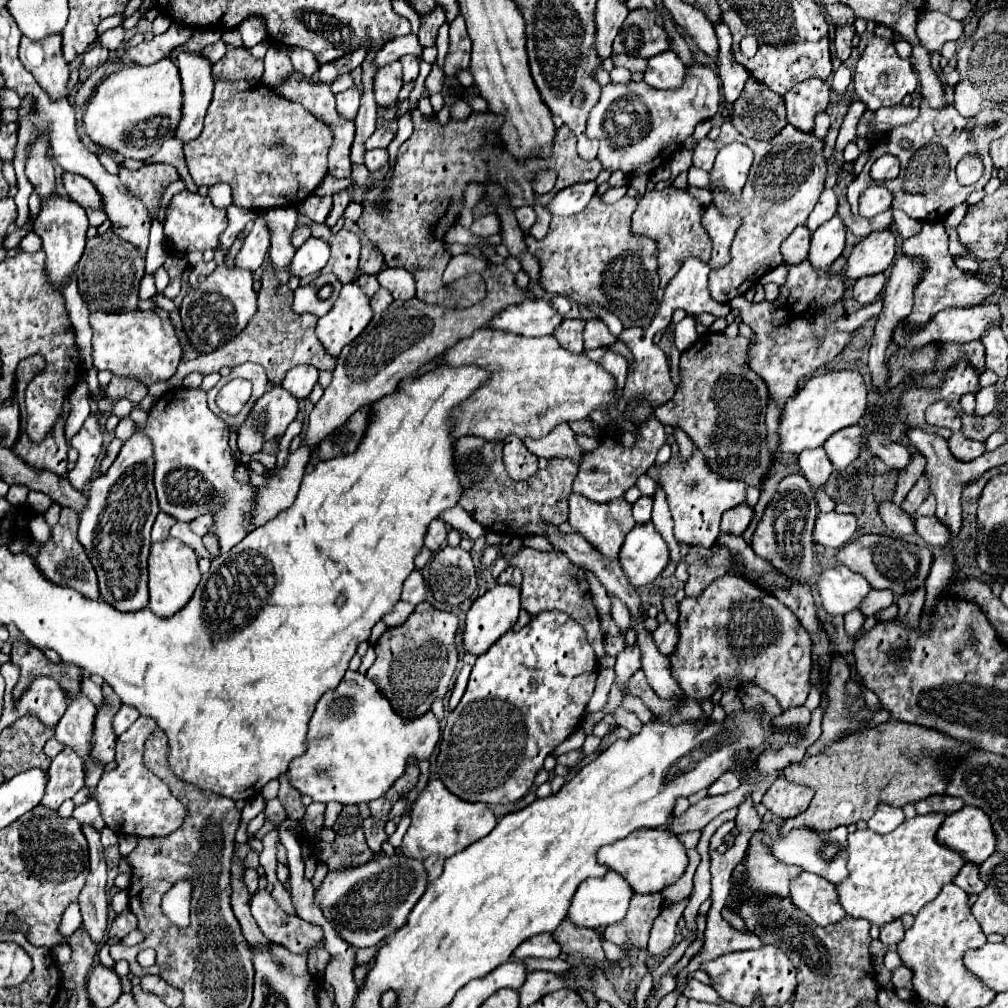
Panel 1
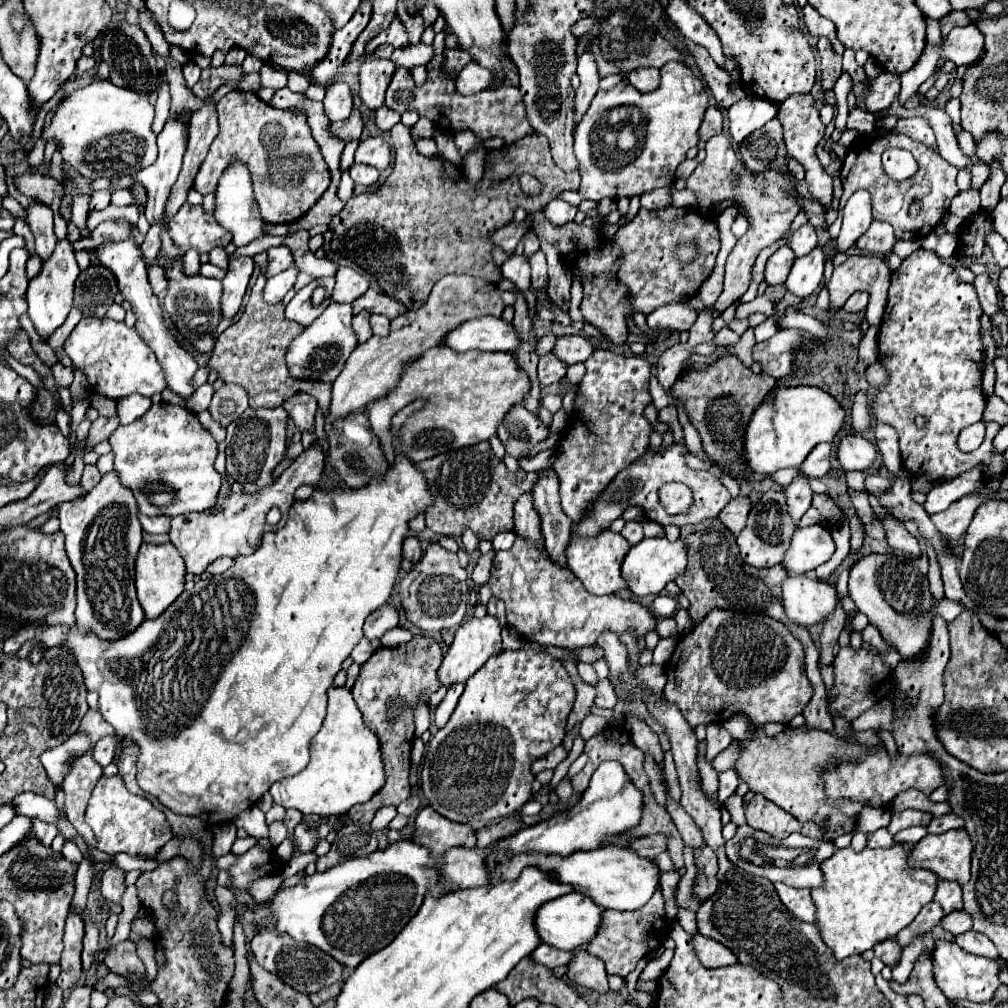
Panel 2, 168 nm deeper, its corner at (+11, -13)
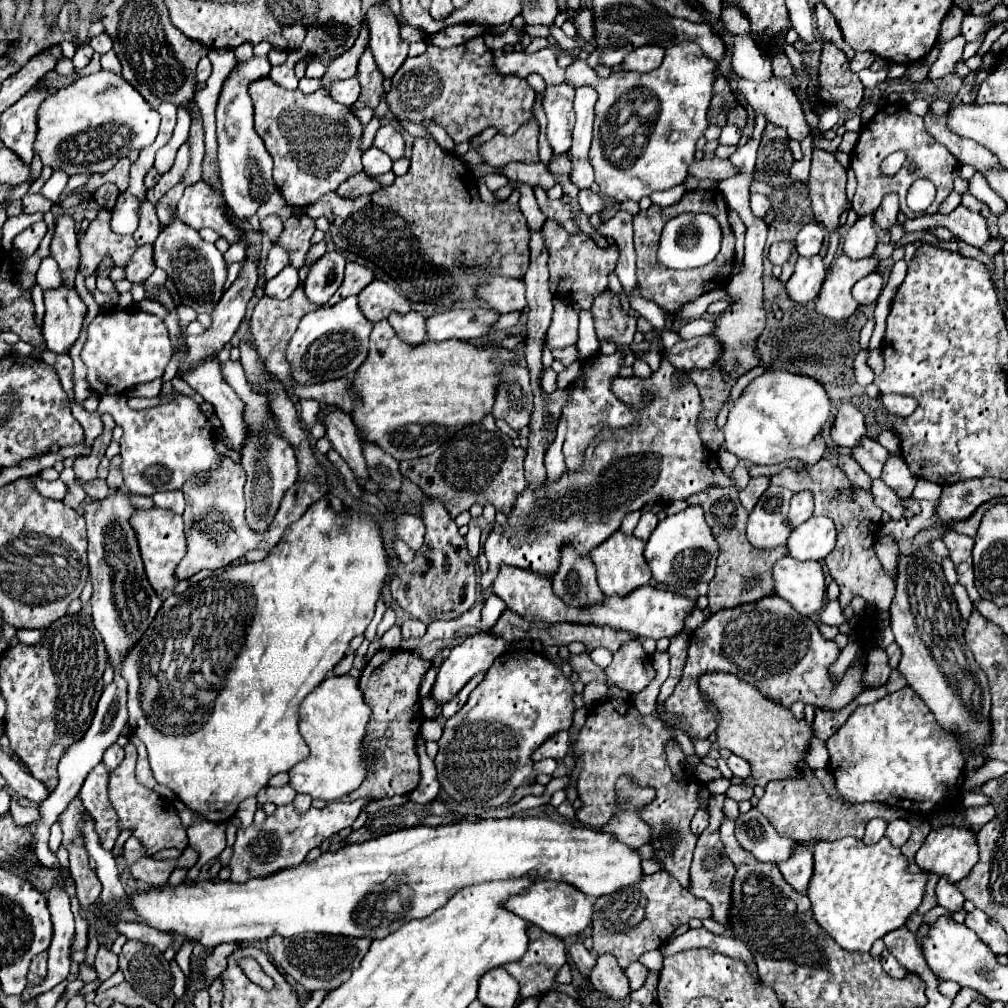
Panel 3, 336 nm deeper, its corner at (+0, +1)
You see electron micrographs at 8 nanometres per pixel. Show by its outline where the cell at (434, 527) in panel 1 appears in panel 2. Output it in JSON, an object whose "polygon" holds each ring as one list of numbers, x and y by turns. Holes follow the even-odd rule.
{"polygon":[[414,536,406,538,404,544,402,544,402,558,410,560,412,564,416,564,420,560,420,556,422,556,422,548,420,548,418,538,414,538]]}

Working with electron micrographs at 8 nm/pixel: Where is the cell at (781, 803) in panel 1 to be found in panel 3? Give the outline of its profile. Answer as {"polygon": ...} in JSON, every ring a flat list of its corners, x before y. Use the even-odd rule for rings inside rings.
{"polygon":[[801,763,799,768,803,770,803,776,793,780,783,780,783,782,769,782,765,786,765,796,759,800,757,810,767,816,767,820,777,828,777,832,793,840,811,840,811,838,821,838,821,840,841,840,845,836,853,838,863,838,865,826,873,818,883,818,885,822,893,822,897,818,903,818,901,808,891,808,887,804,853,804,853,806,843,806,839,800,829,798,823,792,821,782,809,766]]}

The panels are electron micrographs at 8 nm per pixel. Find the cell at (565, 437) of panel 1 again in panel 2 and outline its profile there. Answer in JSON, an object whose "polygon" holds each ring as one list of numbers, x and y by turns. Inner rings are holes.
{"polygon":[[524,404,512,406,512,410,508,410,504,422,500,422,496,432,506,452,514,458,522,458,526,450,536,446,540,440,546,440,548,434,550,430,542,424,538,416,530,414]]}

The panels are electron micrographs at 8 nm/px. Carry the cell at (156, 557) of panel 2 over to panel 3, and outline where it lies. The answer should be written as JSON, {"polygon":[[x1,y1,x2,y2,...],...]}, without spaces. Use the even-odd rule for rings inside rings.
{"polygon":[[151,508,151,510,135,510,135,516,131,518,131,524,137,532,137,540,139,540,139,550,143,556,143,564,145,564,145,574,149,584,153,586,153,590,159,596,165,596,169,592,173,592,173,588,177,586,177,564,183,560,187,548,185,548,185,534,183,534,183,518,175,516,167,510,159,510,159,508]]}

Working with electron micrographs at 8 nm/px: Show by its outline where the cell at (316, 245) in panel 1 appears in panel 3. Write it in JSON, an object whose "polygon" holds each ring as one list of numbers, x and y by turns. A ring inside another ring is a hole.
{"polygon":[[287,266,283,268,275,278,271,278,267,284,265,284,265,294,267,296,273,296,273,298,279,298,279,300,285,300,287,296,291,296,291,292,299,286,299,276,297,276,297,270]]}

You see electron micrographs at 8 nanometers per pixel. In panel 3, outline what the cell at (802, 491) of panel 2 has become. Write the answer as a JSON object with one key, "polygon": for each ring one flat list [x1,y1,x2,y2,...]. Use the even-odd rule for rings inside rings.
{"polygon":[[797,492,791,498,791,510,789,510,789,522,795,526,803,524,813,516,813,494,811,492]]}

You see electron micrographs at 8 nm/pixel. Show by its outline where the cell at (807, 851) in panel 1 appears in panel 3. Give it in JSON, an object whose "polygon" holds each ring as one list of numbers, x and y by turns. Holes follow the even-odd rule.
{"polygon":[[757,808,739,814,735,822,737,822,735,838,747,852,751,852,761,862,775,862,775,864,785,862,789,856,793,856,795,846,815,846,817,842,821,842,821,840,795,842,787,836,781,836]]}

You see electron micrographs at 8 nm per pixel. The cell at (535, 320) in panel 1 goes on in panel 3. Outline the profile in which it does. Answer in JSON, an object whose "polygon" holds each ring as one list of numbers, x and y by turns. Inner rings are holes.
{"polygon":[[463,308,463,310,449,310,439,312,427,318,427,336,431,340,475,340,487,336,499,314,489,308]]}

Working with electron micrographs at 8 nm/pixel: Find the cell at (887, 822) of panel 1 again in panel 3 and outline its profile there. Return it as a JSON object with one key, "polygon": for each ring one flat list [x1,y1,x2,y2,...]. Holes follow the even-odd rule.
{"polygon":[[895,820,895,822,889,822,887,826,887,832,885,836,895,844,895,846,903,846,907,842,911,834,911,826,907,820]]}

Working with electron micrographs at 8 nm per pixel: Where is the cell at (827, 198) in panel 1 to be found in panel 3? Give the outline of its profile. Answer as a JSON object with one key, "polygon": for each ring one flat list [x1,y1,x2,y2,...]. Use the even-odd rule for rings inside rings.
{"polygon":[[809,222,805,224,799,234,797,234,797,252,801,256,815,256,819,254,821,250,821,244,823,244,823,238,825,238,825,230,819,222]]}

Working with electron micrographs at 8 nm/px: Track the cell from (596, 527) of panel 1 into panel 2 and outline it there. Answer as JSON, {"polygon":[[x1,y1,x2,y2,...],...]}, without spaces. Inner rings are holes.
{"polygon":[[602,530,596,538,576,538,572,534,570,546,566,550,568,556,568,568,582,580,584,588,594,594,594,596,604,596,604,594,614,594,616,590,628,588,620,574,620,566,624,556,628,554,630,544,622,538,622,534,614,534,612,530]]}

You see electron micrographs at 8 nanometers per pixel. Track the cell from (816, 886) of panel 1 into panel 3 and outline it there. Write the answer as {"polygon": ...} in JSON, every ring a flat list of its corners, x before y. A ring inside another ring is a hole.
{"polygon":[[797,848,787,862,777,864,783,878,801,894,807,892,813,876,813,854,809,848]]}

